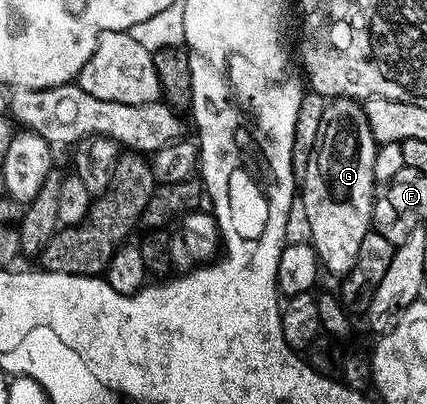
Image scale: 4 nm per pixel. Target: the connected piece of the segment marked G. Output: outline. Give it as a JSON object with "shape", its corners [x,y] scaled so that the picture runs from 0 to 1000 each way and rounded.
{"shape":[[[785,240],[768,252],[752,319],[733,379],[719,401],[719,418],[705,438],[705,502],[710,532],[719,540],[719,562],[728,569],[724,599],[747,629],[754,668],[787,686],[801,686],[827,666],[836,646],[836,616],[862,572],[871,569],[869,527],[878,520],[883,455],[874,428],[874,399],[881,369],[878,334],[857,300],[852,267],[834,248],[815,240]]]}

